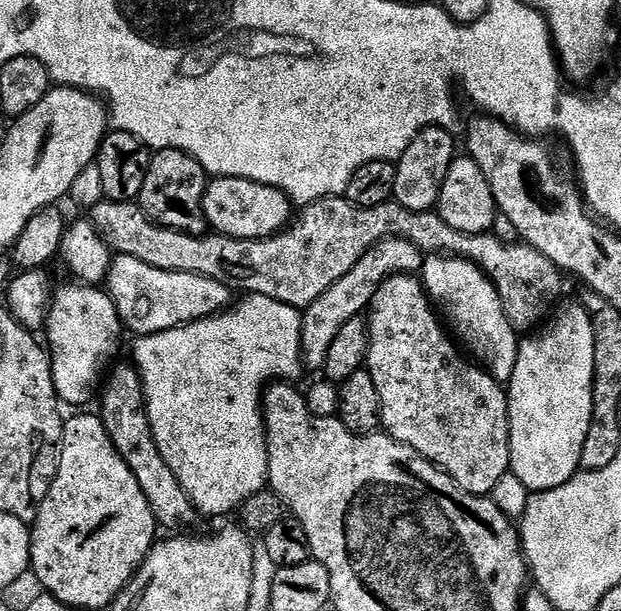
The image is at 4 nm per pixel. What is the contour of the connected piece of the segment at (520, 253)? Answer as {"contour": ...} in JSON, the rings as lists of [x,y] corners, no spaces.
{"contour":[[[327,196],[325,200],[317,200],[311,204],[305,205],[301,209],[302,212],[297,213],[296,218],[291,219],[290,223],[274,236],[269,236],[263,240],[245,240],[244,238],[232,238],[231,236],[219,236],[217,234],[203,234],[201,236],[193,236],[190,232],[181,232],[175,228],[162,228],[156,221],[150,220],[148,214],[141,206],[134,202],[116,202],[115,200],[107,200],[103,198],[96,207],[89,209],[88,218],[96,226],[96,230],[100,234],[100,238],[104,238],[104,242],[110,247],[111,253],[119,256],[131,256],[132,258],[140,258],[140,262],[148,262],[148,266],[156,266],[156,270],[168,270],[169,272],[183,272],[184,274],[200,274],[204,278],[212,278],[221,284],[227,284],[232,290],[239,288],[239,293],[242,294],[264,294],[264,298],[276,298],[276,302],[284,302],[288,306],[299,310],[305,310],[309,304],[316,302],[316,298],[320,298],[320,294],[324,294],[324,290],[328,290],[328,286],[332,286],[336,282],[340,282],[340,278],[344,278],[344,274],[348,274],[348,270],[352,270],[352,266],[356,266],[356,262],[360,262],[360,258],[364,258],[364,254],[370,248],[375,248],[380,241],[387,238],[397,238],[399,240],[407,240],[412,242],[424,254],[445,254],[448,256],[457,256],[464,260],[472,261],[477,268],[496,286],[496,290],[500,294],[500,302],[504,306],[504,314],[508,318],[508,322],[514,327],[515,332],[519,334],[529,334],[539,327],[553,313],[556,305],[559,303],[560,297],[558,295],[562,292],[563,273],[559,271],[558,267],[549,260],[544,258],[544,254],[540,254],[540,250],[531,248],[525,242],[506,243],[500,237],[481,232],[480,234],[460,234],[460,230],[452,230],[452,226],[448,226],[448,222],[444,222],[444,218],[438,216],[437,211],[431,210],[429,212],[413,212],[404,206],[393,202],[385,204],[377,204],[371,208],[360,208],[356,204],[350,203],[349,200],[342,196]]]}

